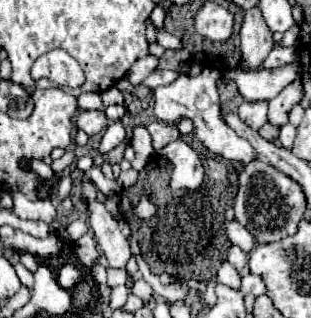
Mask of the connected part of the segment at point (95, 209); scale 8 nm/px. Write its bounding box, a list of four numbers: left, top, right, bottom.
[80,177,130,269]

